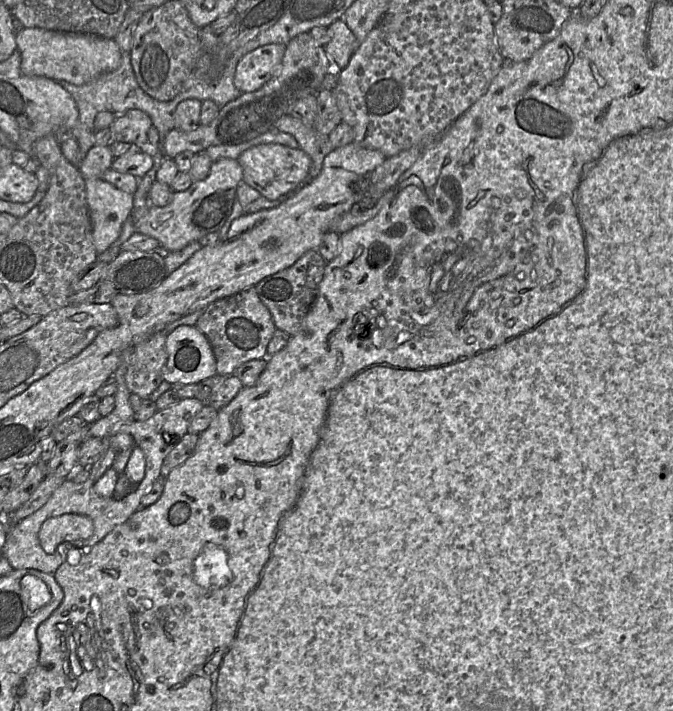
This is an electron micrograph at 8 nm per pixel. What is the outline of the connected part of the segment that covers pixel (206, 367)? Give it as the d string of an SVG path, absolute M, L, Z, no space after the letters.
M181 325L167 334L163 379L170 384L193 384L217 374L208 338L195 325Z

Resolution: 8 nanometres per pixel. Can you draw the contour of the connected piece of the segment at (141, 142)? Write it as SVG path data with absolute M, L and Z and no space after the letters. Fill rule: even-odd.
M132 109L117 115L112 124L112 143L125 142L141 146L143 150L149 150L148 132L153 123L151 117L144 111Z

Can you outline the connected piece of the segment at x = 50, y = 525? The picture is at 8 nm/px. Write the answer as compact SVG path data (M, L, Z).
M67 513L45 520L39 530L39 541L42 549L52 554L61 543L87 540L93 531L89 517Z

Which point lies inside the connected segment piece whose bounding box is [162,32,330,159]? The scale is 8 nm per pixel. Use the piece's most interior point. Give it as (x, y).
(304, 65)

